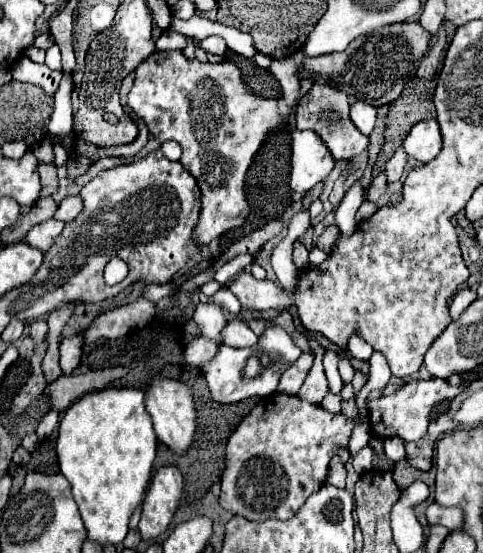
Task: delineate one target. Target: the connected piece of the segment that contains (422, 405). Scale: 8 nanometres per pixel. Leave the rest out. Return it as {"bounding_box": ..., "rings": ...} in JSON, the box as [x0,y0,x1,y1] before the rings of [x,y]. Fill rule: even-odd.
{"bounding_box":[370,378,466,442],"rings":[[[430,378],[430,380],[410,380],[406,386],[402,386],[400,390],[388,394],[388,396],[380,396],[378,400],[372,400],[370,406],[370,424],[372,424],[372,432],[378,434],[380,438],[388,438],[388,436],[400,436],[404,442],[414,442],[420,440],[426,434],[428,422],[430,422],[430,410],[436,402],[448,400],[458,396],[460,392],[466,390],[466,384],[462,386],[450,386],[446,380],[440,378]]]}

